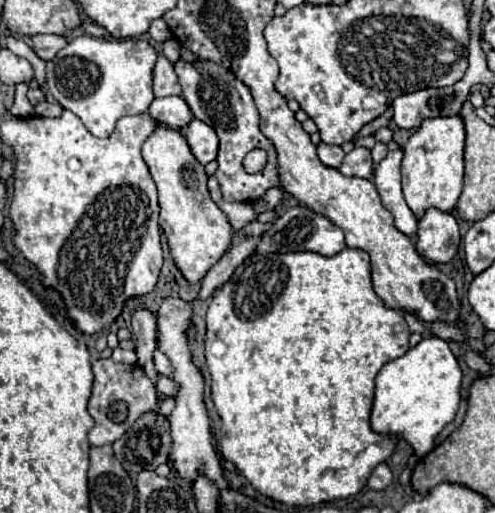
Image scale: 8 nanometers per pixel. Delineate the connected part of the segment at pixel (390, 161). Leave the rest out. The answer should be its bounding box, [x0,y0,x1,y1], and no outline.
[373,150,417,238]

